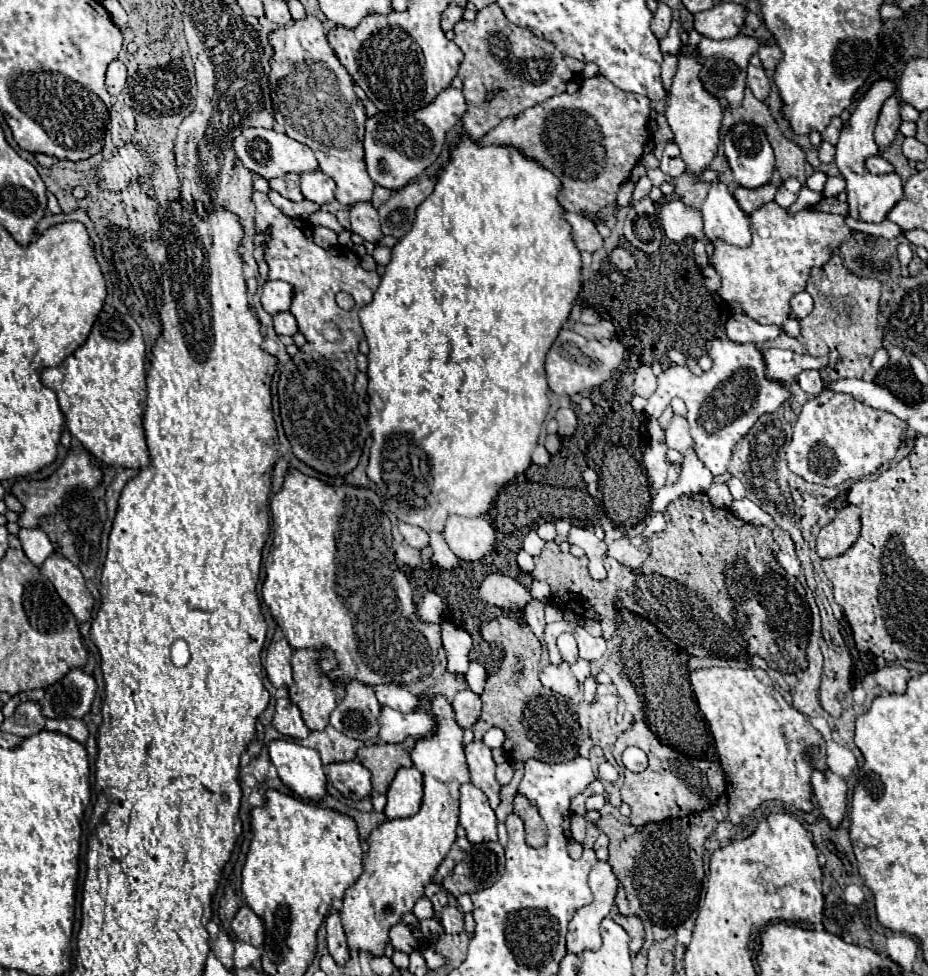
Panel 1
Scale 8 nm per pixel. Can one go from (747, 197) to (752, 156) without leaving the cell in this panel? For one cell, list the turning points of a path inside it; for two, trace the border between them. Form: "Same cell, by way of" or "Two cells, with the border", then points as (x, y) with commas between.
Two cells, with the border (738, 185), (744, 186), (745, 188), (760, 188), (763, 187), (763, 184), (768, 184), (770, 181), (774, 180)

